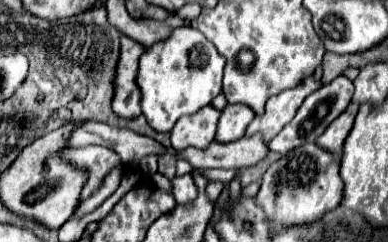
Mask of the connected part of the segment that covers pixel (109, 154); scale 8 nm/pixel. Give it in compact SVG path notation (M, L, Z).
M82 147L82 149L66 149L60 153L72 167L86 171L86 183L80 193L80 201L86 201L104 181L104 177L114 167L124 167L116 151L108 147Z

